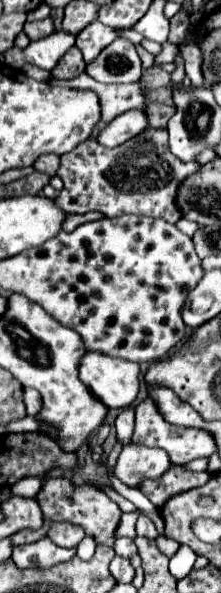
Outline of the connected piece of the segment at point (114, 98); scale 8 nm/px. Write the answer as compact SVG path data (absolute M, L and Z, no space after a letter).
M81 73L75 79L51 80L49 84L51 86L95 91L99 95L103 123L113 121L117 115L121 115L125 111L143 107L143 97L141 97L141 85L143 83L141 81L129 83L129 85L105 85L105 83L99 83L99 81L91 79L87 73Z

